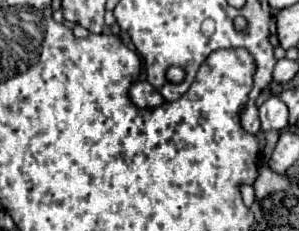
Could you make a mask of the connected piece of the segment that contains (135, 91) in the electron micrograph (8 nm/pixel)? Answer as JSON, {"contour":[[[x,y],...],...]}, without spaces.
{"contour":[[[135,82],[131,86],[131,100],[137,108],[153,108],[153,106],[161,106],[165,102],[165,98],[149,84],[149,82]]]}

